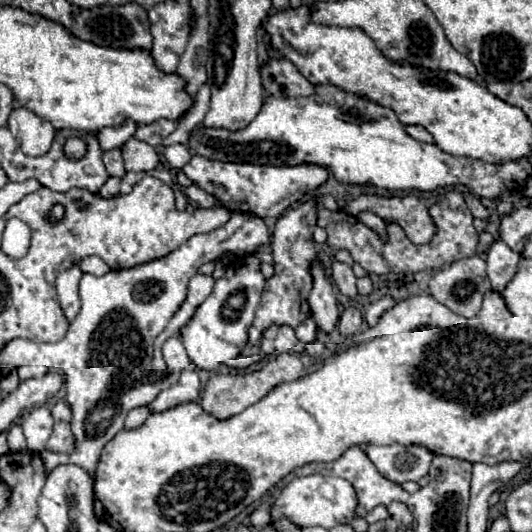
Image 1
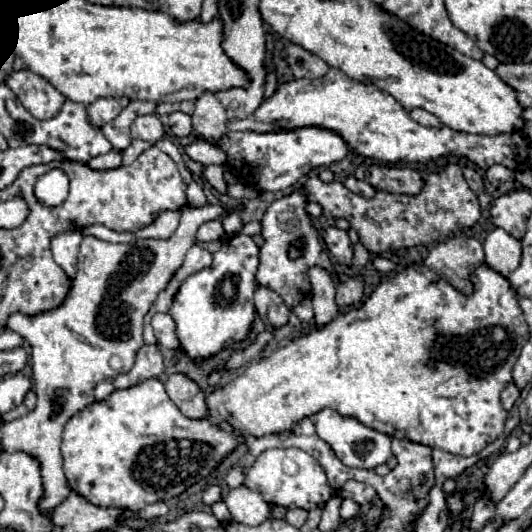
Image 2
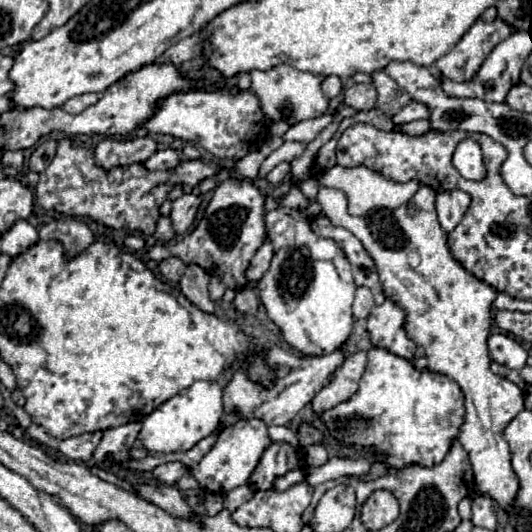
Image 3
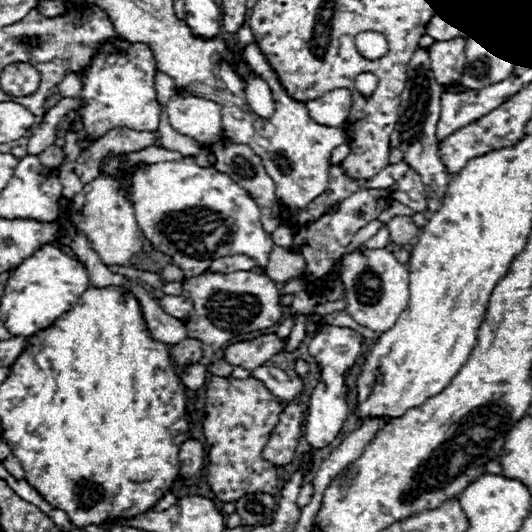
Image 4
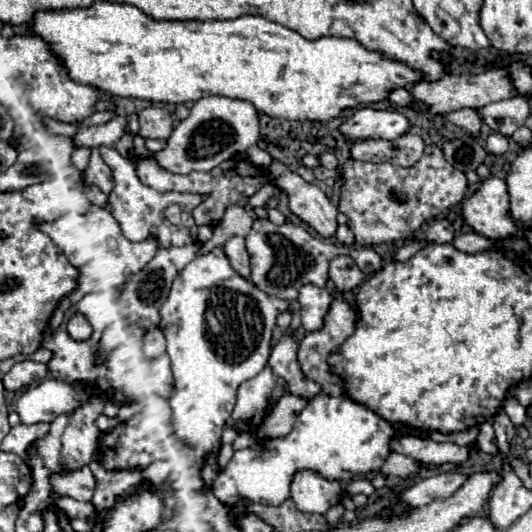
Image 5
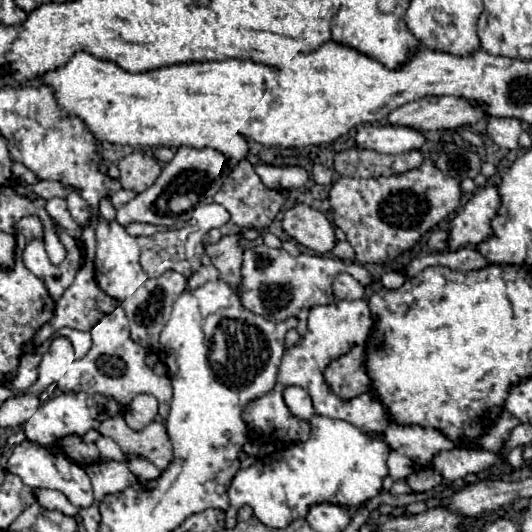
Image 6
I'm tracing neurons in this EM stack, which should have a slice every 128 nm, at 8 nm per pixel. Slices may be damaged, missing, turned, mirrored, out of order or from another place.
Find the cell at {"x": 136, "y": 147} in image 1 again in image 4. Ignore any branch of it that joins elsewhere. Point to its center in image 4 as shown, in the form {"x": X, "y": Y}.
{"x": 402, "y": 230}

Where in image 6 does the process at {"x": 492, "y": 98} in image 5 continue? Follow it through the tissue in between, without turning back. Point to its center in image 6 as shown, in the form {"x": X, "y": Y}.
{"x": 430, "y": 114}

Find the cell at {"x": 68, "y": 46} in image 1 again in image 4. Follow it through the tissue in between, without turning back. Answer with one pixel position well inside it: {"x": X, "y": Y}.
{"x": 487, "y": 212}

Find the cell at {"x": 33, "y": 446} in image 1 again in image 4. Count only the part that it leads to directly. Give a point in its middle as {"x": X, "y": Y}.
{"x": 201, "y": 16}

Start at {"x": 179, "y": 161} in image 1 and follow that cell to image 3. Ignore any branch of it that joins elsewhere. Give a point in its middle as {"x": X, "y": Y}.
{"x": 330, "y": 87}

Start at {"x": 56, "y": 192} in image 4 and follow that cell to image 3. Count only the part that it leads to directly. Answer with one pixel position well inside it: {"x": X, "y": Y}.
{"x": 275, "y": 460}

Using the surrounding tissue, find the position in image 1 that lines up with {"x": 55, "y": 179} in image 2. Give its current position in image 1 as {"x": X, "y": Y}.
{"x": 55, "y": 212}

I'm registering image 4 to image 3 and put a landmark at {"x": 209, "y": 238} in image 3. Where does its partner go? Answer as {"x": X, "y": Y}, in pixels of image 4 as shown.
{"x": 222, "y": 325}

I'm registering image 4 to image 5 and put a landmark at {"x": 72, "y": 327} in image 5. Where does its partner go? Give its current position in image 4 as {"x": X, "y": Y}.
{"x": 257, "y": 78}

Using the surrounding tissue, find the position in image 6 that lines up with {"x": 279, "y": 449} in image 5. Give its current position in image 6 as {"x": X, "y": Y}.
{"x": 287, "y": 470}

